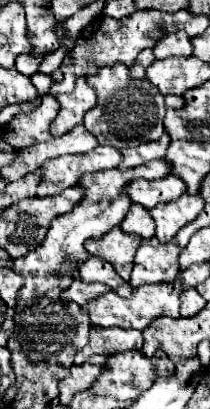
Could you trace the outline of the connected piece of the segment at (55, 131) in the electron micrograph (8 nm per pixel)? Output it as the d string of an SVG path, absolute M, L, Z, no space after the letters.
M78 78L76 88L70 94L58 94L56 100L60 104L60 112L54 118L50 130L52 130L52 136L62 136L74 126L82 124L84 114L92 106L96 106L96 92L86 84L84 78Z

